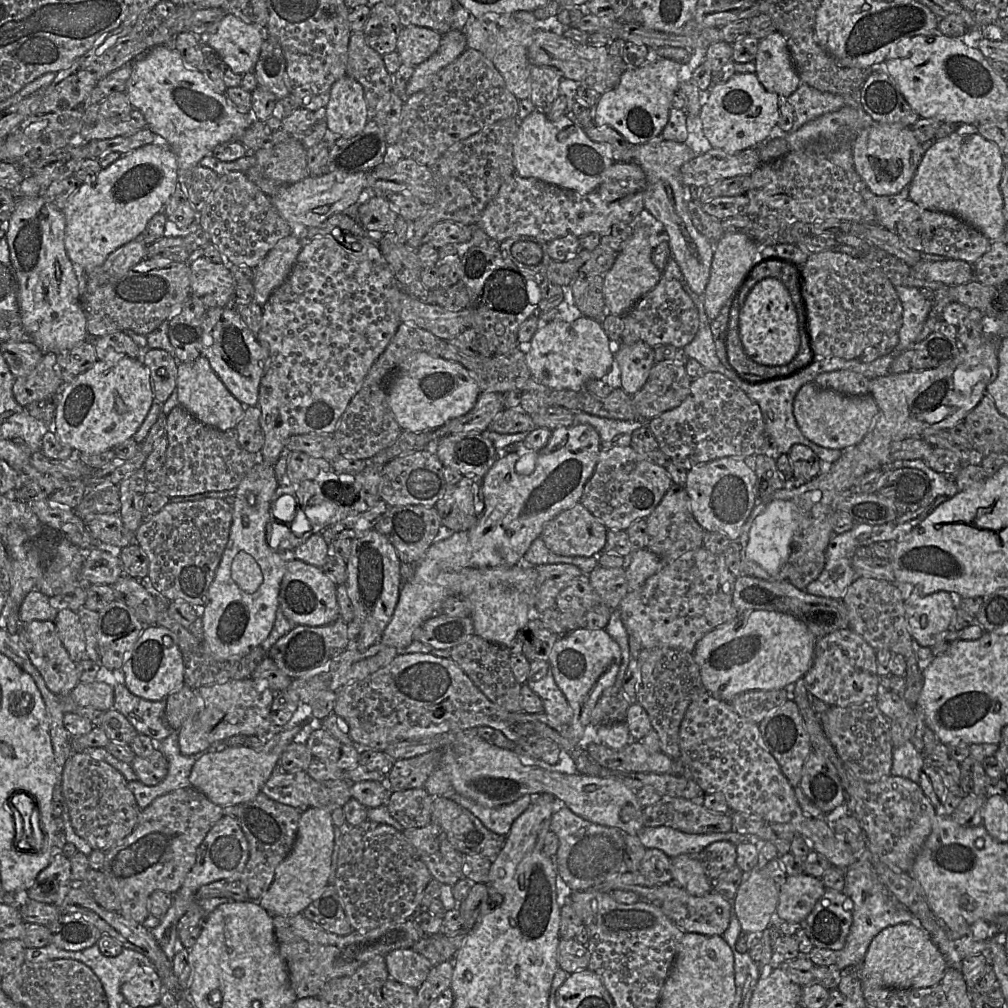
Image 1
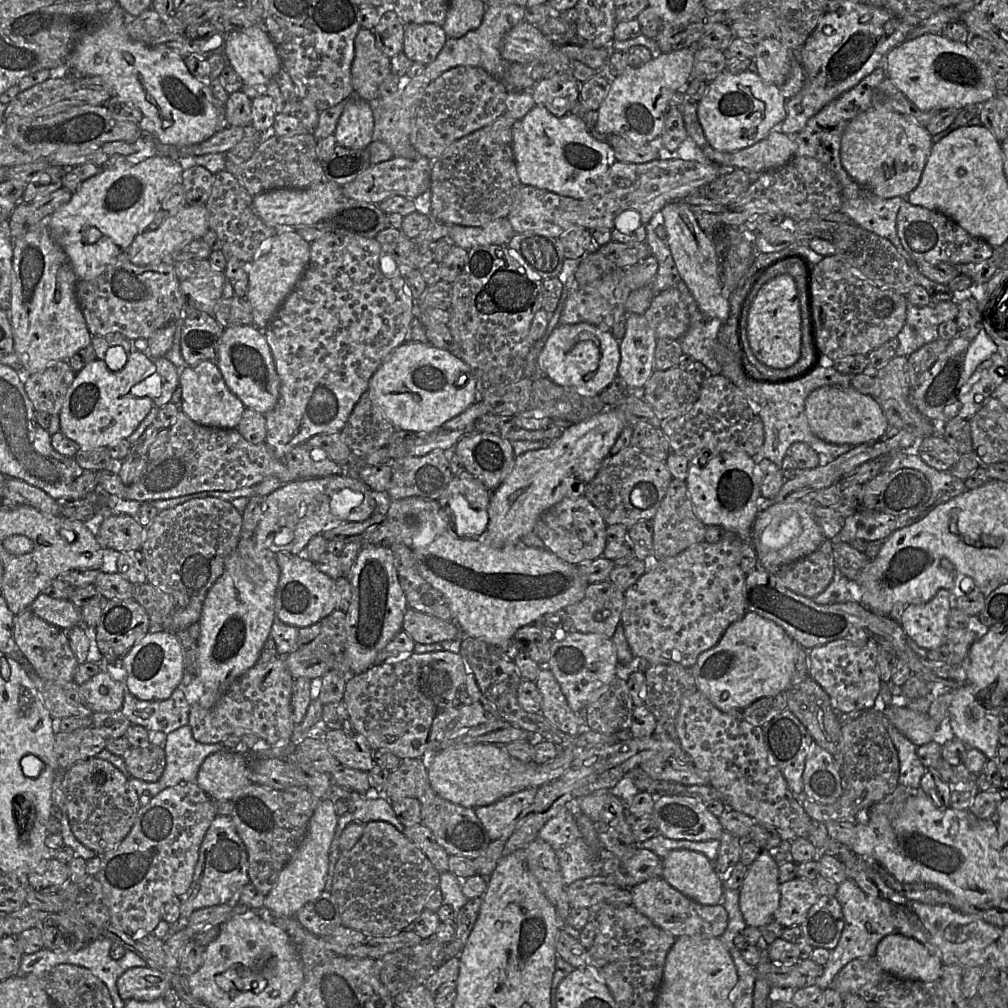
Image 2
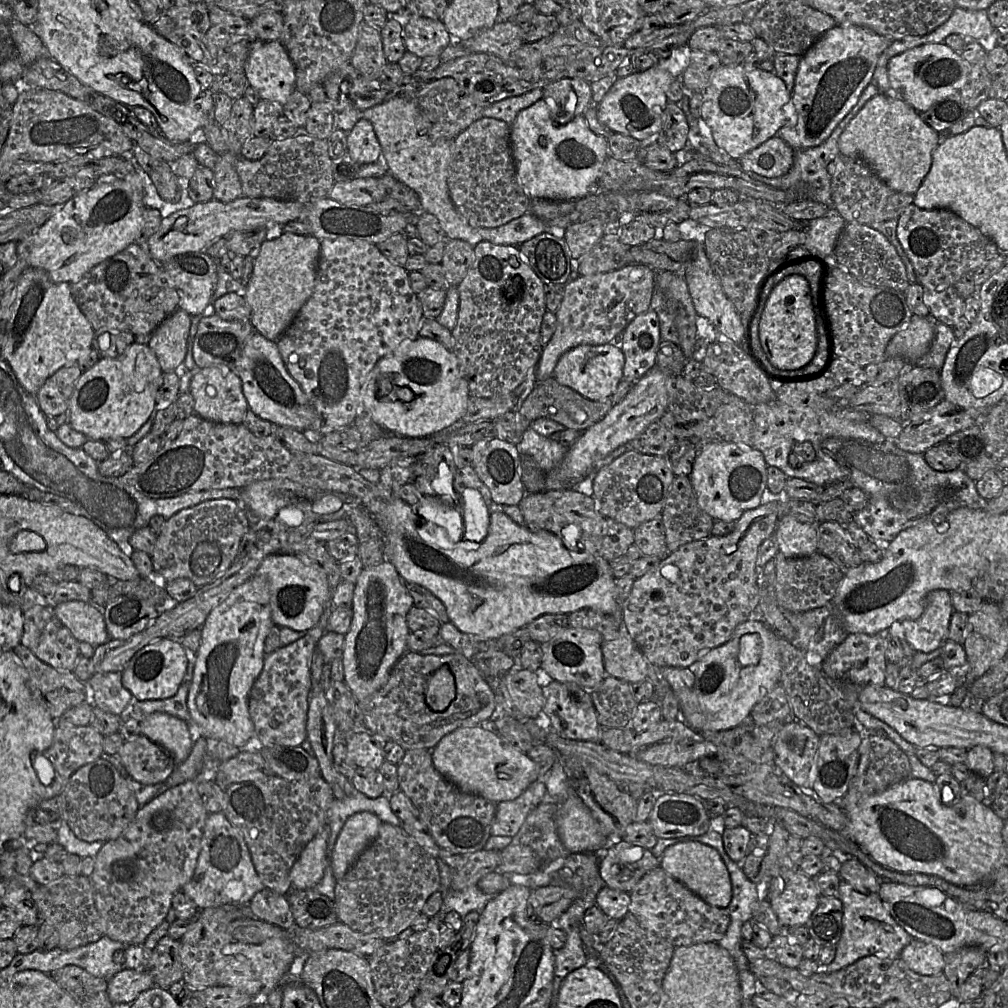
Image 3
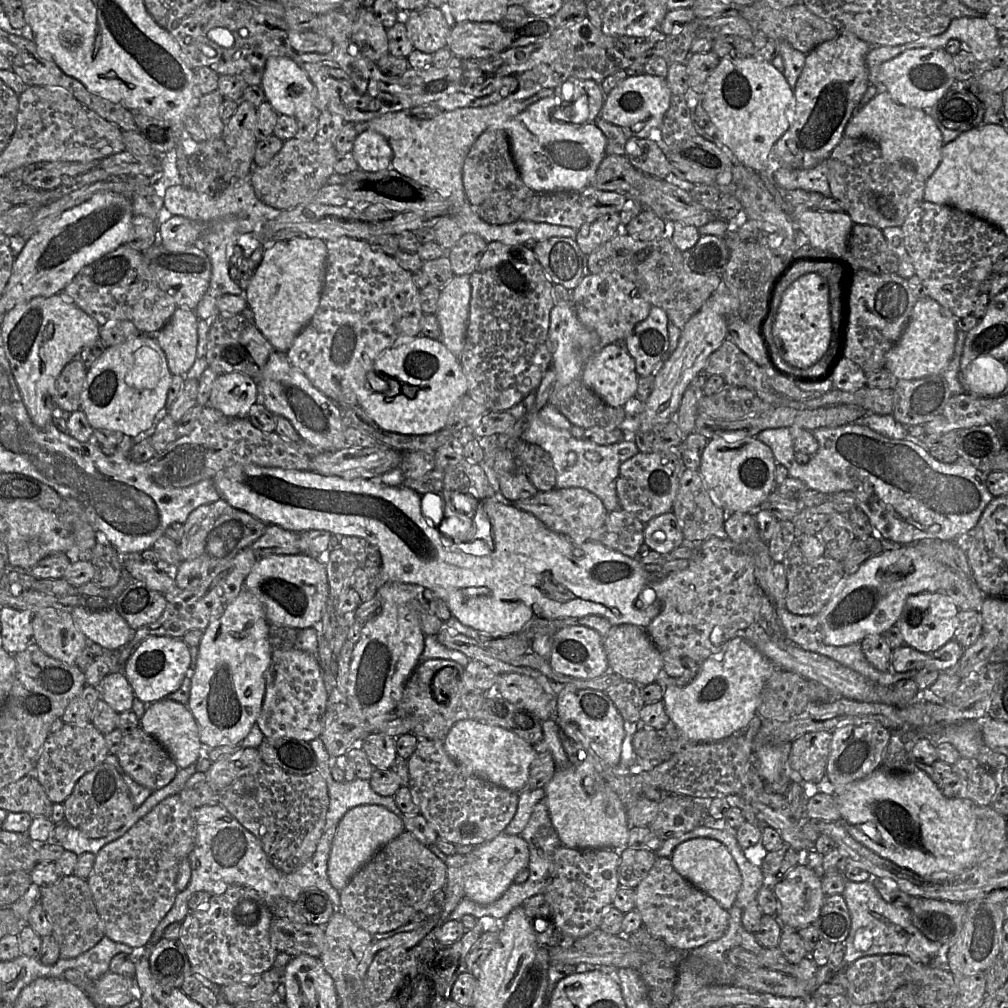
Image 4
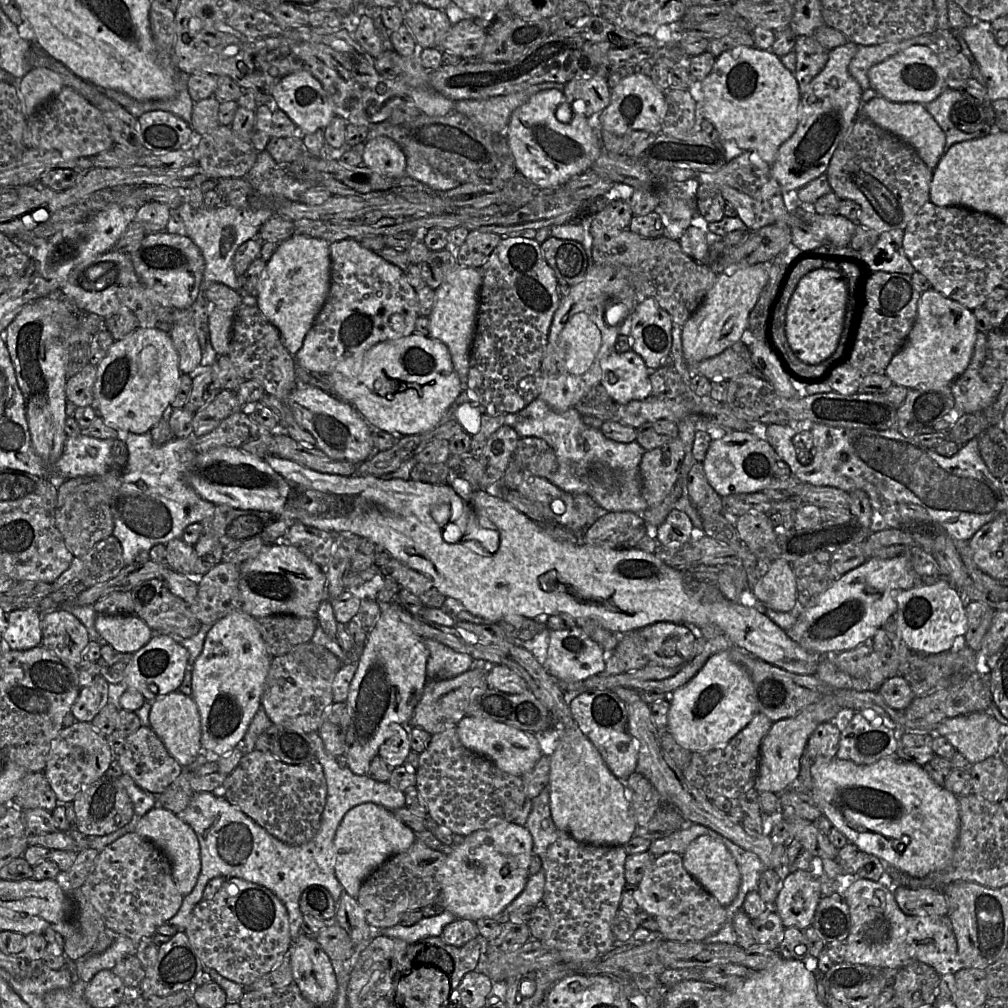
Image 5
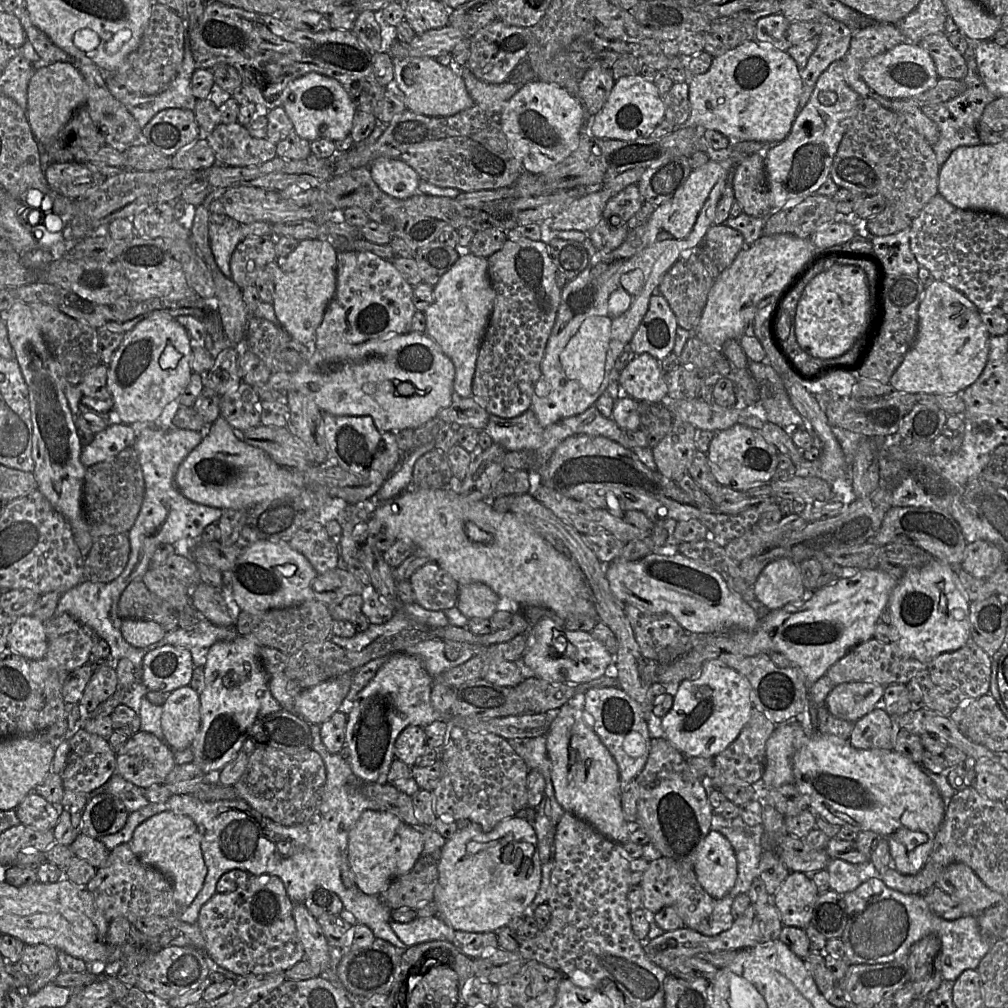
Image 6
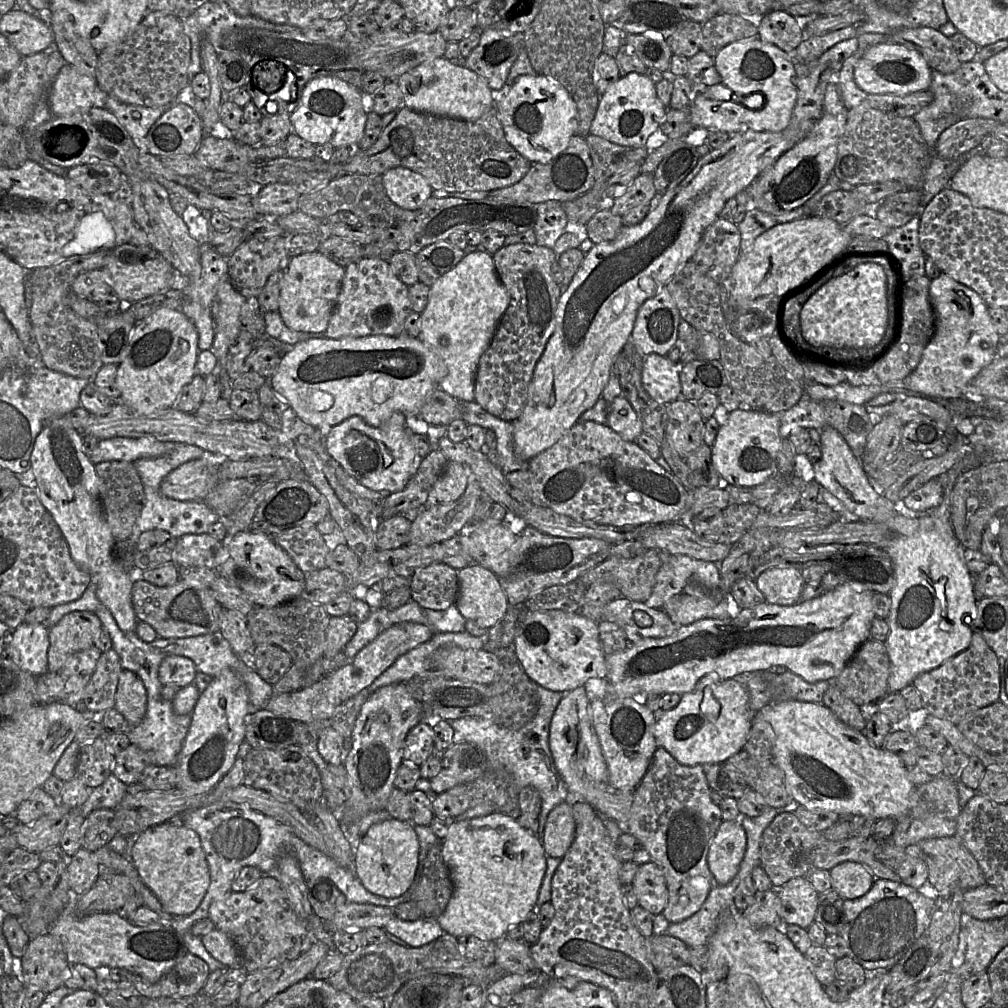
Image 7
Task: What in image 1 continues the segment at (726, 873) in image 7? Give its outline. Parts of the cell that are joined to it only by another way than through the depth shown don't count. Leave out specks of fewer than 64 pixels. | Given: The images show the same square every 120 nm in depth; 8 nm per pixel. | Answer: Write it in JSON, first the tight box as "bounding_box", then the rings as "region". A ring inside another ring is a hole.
{"bounding_box":[671,854,713,896],"region":[[[681,854],[671,858],[671,871],[675,884],[694,896],[703,896],[713,885],[695,855]]]}

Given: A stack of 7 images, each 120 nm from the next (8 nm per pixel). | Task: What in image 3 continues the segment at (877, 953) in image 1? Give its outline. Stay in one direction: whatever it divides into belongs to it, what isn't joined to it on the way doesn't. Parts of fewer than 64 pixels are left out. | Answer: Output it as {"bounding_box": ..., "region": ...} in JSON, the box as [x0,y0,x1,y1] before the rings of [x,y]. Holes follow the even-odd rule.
{"bounding_box":[900,939,945,976],"region":[[[914,939],[903,948],[900,958],[915,973],[923,976],[936,976],[945,967],[944,954],[934,945]]]}

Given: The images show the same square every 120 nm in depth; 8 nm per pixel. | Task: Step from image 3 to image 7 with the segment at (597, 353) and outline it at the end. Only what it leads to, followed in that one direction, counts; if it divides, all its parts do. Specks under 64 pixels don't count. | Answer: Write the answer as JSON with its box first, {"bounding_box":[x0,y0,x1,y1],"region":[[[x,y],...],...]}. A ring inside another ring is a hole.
{"bounding_box":[642,356,681,404],"region":[[[645,356],[642,369],[642,384],[656,402],[668,404],[681,397],[680,365],[665,356]]]}

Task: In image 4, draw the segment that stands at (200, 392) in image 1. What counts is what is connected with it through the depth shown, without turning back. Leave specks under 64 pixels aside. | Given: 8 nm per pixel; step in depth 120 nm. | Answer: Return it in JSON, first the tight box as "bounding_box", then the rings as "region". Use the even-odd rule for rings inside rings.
{"bounding_box":[208,373,257,418],"region":[[[241,373],[220,374],[215,379],[208,405],[227,417],[247,418],[251,407],[257,403],[257,382]]]}

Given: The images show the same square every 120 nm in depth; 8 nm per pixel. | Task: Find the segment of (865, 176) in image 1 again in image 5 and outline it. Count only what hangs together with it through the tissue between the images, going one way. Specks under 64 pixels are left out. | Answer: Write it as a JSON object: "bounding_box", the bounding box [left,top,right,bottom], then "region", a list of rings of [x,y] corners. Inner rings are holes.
{"bounding_box":[860,96,946,170],"region":[[[877,96],[863,103],[860,114],[913,147],[923,162],[932,170],[936,168],[945,153],[946,135],[925,105],[921,103],[892,102],[882,96]]]}

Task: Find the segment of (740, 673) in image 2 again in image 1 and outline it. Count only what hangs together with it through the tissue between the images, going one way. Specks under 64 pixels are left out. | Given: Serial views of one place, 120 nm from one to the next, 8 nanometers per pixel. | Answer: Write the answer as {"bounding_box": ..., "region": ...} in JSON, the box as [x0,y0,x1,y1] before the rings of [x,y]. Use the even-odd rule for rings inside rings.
{"bounding_box":[693,610,816,702],"region":[[[755,610],[706,634],[693,654],[705,690],[729,702],[742,692],[785,689],[795,684],[813,664],[816,641],[803,621],[781,612]]]}

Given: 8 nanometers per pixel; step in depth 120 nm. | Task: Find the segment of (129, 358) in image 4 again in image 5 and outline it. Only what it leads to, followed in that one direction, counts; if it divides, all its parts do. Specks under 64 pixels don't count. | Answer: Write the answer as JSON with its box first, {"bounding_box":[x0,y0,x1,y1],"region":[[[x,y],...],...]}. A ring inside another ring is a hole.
{"bounding_box":[93,327,181,434],"region":[[[138,327],[118,339],[96,365],[93,408],[116,430],[143,434],[157,424],[175,398],[181,372],[179,358],[169,333]]]}

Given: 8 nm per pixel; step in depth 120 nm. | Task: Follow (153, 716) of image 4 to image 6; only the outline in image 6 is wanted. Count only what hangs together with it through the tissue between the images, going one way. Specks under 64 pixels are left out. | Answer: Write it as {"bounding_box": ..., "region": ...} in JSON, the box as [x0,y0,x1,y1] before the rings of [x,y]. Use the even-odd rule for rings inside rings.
{"bounding_box":[161,686,201,751],"region":[[[190,686],[168,694],[162,705],[161,727],[165,743],[173,751],[191,747],[201,726],[200,694]]]}

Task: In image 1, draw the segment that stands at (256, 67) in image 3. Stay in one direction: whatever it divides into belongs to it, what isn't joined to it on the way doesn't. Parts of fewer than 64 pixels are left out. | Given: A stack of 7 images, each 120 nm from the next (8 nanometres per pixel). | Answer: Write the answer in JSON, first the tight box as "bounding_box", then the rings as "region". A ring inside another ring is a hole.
{"bounding_box":[199,13,265,76],"region":[[[227,13],[215,32],[206,37],[199,36],[199,39],[202,45],[206,43],[214,49],[234,73],[243,76],[245,73],[253,71],[265,37],[265,29],[250,24],[235,14]]]}

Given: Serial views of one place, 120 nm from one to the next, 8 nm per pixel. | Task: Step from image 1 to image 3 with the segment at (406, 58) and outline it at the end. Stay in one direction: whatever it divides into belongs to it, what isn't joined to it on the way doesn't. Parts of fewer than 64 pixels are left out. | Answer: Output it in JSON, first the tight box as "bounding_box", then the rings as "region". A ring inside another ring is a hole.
{"bounding_box":[403,14,454,58],"region":[[[407,14],[403,39],[406,51],[420,58],[439,56],[454,41],[442,19]]]}

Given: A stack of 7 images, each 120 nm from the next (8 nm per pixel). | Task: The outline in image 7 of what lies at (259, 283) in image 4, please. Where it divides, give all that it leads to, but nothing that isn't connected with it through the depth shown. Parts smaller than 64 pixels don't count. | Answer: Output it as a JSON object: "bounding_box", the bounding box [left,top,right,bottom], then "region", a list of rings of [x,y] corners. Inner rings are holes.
{"bounding_box":[278,251,345,333],"region":[[[320,251],[291,257],[281,281],[278,312],[290,329],[308,333],[324,332],[335,307],[345,267]]]}

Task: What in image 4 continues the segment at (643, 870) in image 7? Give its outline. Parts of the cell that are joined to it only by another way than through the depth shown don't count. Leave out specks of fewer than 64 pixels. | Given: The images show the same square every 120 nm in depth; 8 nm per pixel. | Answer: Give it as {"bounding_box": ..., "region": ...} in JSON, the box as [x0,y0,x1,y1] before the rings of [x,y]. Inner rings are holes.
{"bounding_box":[634,857,729,952],"region":[[[658,857],[634,890],[635,910],[639,912],[643,926],[672,948],[690,952],[718,940],[728,928],[729,911],[681,876],[674,869],[670,858]]]}

